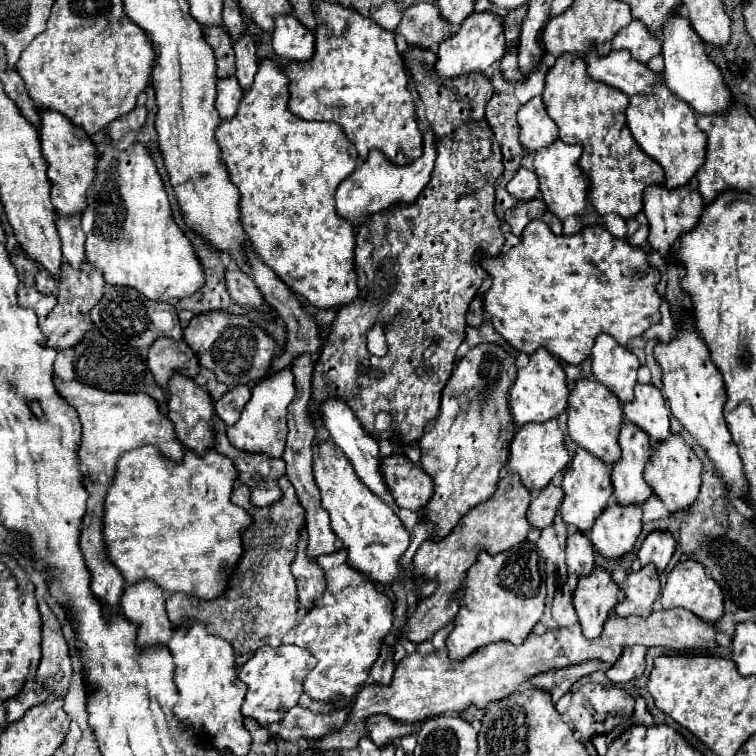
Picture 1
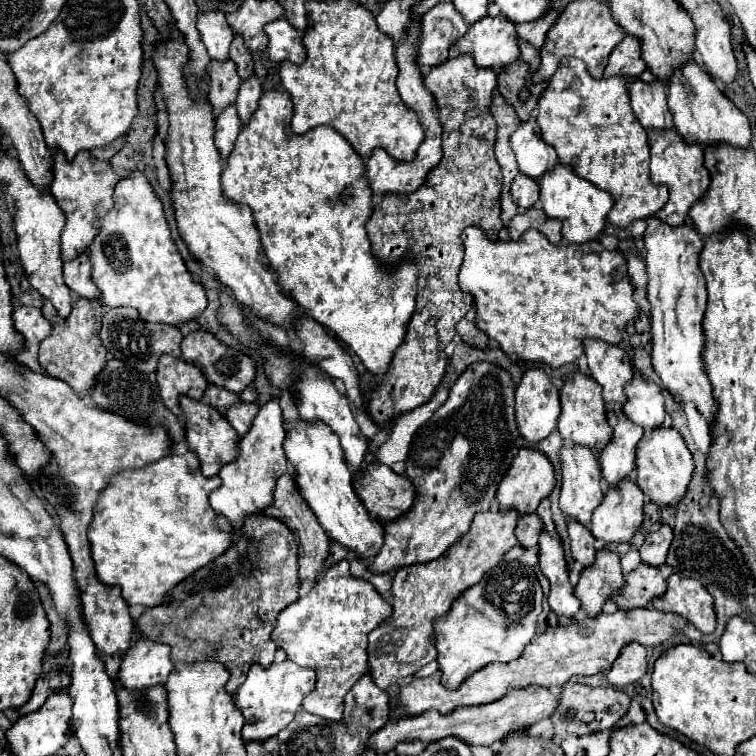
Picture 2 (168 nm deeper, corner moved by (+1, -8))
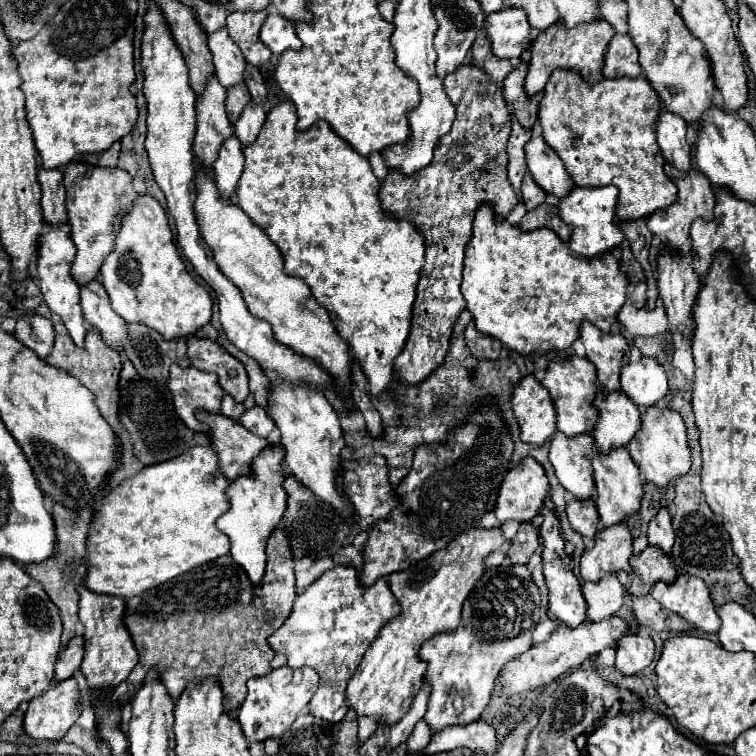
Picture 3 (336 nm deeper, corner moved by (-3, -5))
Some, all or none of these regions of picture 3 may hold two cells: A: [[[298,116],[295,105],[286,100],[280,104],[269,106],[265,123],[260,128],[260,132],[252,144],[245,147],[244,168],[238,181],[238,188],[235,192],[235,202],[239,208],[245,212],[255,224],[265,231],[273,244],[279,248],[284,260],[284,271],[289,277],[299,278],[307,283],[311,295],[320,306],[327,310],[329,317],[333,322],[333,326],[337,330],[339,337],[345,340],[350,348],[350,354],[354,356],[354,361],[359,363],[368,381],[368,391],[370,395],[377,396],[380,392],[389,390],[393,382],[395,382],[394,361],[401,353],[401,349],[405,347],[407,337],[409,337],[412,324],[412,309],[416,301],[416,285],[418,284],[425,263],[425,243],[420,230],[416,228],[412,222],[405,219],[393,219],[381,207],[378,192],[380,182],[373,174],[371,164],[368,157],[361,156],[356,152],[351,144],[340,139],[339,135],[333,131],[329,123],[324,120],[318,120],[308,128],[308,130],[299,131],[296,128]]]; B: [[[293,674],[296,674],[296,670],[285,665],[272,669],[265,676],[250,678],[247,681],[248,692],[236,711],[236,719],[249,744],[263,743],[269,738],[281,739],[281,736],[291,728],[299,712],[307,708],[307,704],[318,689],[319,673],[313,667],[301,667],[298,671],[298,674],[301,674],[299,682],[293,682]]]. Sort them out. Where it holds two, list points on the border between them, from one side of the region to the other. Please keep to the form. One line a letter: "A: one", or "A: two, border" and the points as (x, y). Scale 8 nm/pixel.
A: one
B: one

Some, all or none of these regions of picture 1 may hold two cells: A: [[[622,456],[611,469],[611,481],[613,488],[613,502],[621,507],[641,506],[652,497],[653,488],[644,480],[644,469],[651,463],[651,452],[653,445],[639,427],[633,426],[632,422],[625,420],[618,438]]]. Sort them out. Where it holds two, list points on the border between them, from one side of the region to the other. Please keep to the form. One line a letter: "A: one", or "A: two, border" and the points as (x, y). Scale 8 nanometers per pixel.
A: one

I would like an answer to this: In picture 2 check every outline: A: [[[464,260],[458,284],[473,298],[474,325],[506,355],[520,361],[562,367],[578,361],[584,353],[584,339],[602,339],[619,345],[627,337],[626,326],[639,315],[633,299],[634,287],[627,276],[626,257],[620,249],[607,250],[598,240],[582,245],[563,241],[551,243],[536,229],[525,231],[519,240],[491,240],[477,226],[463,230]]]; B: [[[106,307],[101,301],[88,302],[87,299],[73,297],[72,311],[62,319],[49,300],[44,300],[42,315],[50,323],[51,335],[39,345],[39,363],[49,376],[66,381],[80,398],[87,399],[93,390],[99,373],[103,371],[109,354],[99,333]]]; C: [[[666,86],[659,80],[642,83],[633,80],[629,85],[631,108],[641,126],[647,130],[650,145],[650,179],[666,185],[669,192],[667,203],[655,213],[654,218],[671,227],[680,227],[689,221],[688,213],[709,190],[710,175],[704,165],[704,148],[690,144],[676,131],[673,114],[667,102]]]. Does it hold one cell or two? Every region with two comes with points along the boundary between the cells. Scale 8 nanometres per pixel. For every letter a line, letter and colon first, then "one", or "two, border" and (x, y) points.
A: one
B: one
C: two, border (647, 130), (661, 130), (675, 130)

